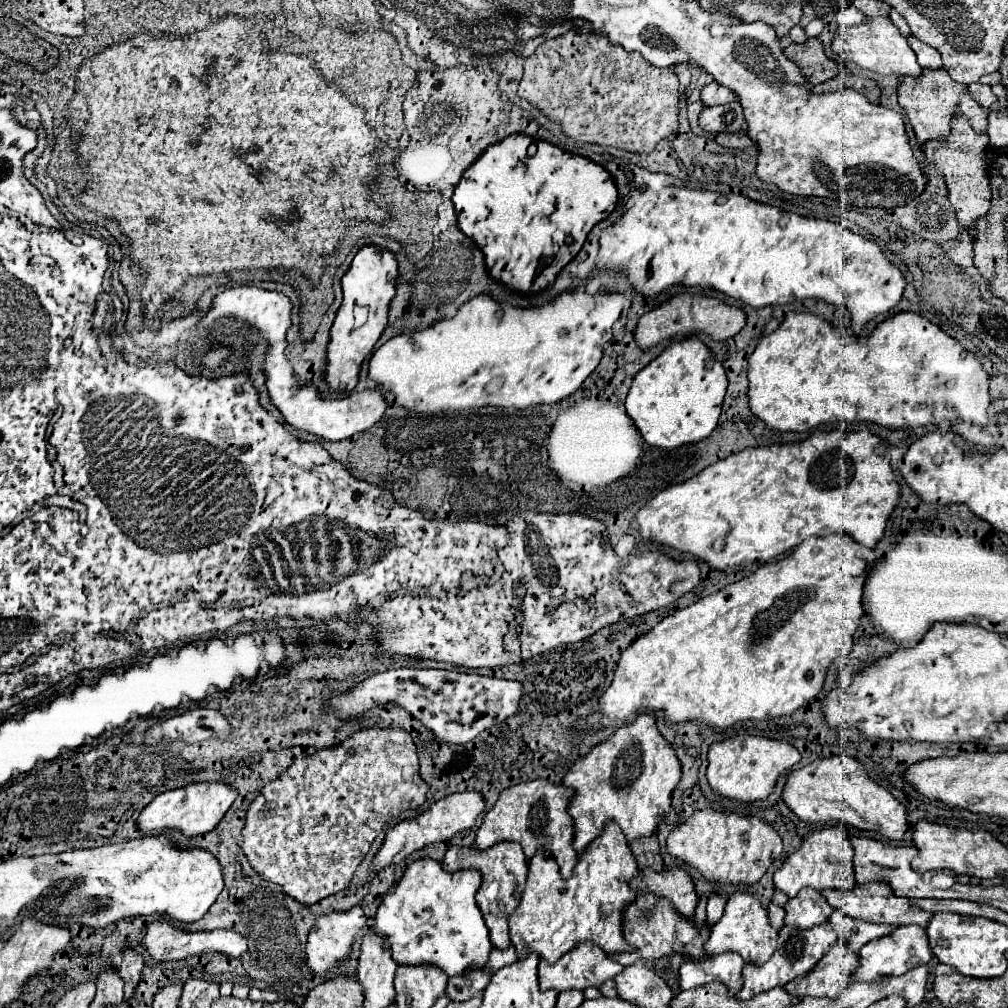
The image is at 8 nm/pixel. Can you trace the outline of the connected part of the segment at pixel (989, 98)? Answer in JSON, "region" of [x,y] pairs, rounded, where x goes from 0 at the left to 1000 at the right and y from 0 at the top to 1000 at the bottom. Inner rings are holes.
{"region":[[[963,82],[963,84],[961,84],[961,90],[963,90],[963,96],[965,96],[975,108],[981,108],[983,102],[989,100],[989,96],[985,94],[985,90],[983,90],[981,84],[975,84],[975,82]]]}

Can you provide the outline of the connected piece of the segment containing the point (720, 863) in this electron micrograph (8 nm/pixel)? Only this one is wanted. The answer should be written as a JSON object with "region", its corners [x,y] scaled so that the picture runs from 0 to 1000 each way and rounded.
{"region":[[[693,803],[689,805],[680,816],[670,820],[662,830],[662,842],[676,854],[682,854],[689,862],[697,866],[697,870],[715,876],[751,876],[765,856],[775,848],[777,836],[773,826],[767,822],[765,816],[759,816],[755,811],[747,809],[731,809],[731,807],[715,807],[709,803]]]}

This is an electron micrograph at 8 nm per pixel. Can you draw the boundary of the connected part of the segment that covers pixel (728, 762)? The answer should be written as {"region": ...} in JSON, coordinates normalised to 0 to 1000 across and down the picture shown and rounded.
{"region":[[[731,729],[719,735],[711,735],[703,741],[701,773],[705,783],[717,791],[733,795],[753,795],[767,785],[771,771],[785,763],[789,757],[793,757],[793,753],[795,753],[793,745],[781,735]]]}

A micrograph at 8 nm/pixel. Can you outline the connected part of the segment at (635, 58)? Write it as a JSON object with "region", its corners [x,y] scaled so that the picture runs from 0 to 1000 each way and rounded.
{"region":[[[572,29],[539,41],[531,53],[521,59],[521,72],[515,82],[515,96],[533,104],[545,118],[555,120],[566,138],[628,152],[646,152],[656,138],[672,130],[672,90],[674,78],[668,68],[648,66],[634,53],[624,53],[616,45],[608,45],[602,35],[576,33]]]}

